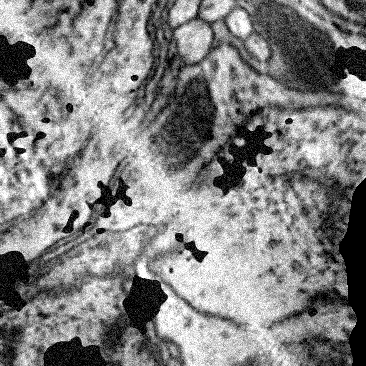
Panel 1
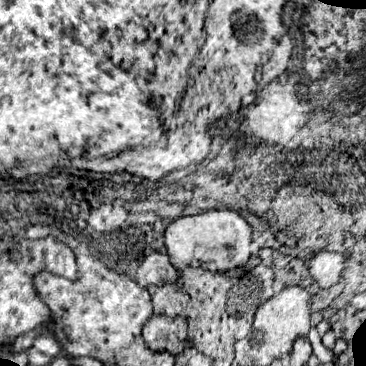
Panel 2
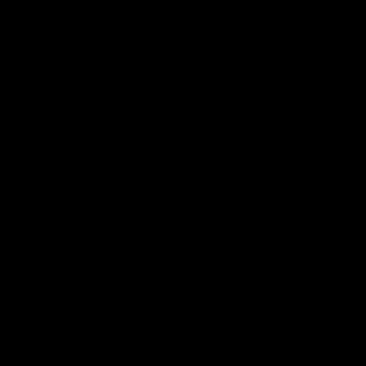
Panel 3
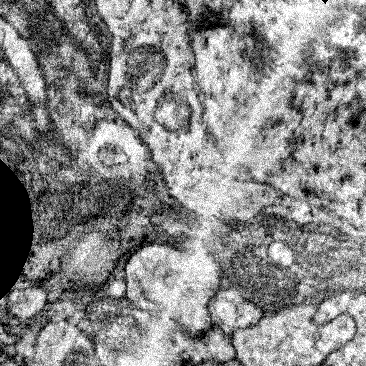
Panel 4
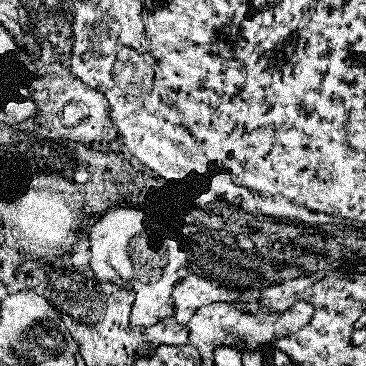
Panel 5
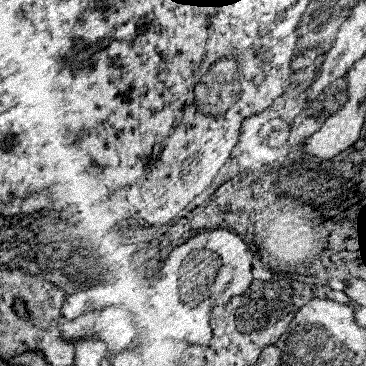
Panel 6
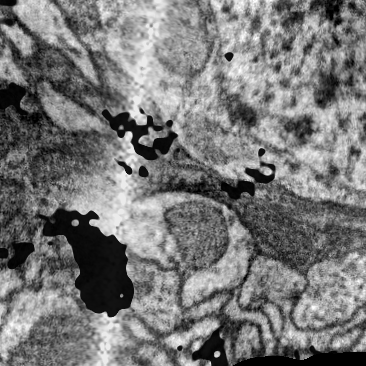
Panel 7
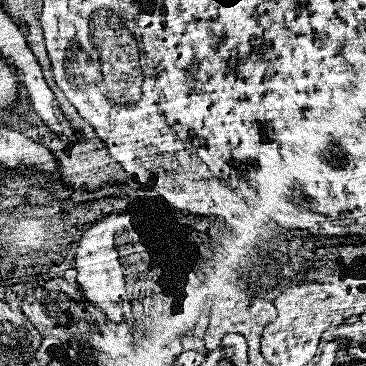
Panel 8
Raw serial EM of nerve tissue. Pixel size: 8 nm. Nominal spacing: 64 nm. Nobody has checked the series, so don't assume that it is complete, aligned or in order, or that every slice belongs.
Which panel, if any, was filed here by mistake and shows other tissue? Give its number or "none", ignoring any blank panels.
1

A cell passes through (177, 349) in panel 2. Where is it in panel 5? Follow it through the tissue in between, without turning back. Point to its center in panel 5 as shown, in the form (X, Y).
(181, 361)

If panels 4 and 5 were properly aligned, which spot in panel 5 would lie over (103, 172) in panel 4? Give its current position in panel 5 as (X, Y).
(61, 129)

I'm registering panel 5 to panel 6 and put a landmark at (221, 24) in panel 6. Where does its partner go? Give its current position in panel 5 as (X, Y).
(132, 2)

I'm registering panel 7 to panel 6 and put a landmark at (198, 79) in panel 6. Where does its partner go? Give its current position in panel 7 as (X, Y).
(212, 38)

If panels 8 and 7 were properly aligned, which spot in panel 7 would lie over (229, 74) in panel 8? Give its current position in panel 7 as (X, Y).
(292, 30)

